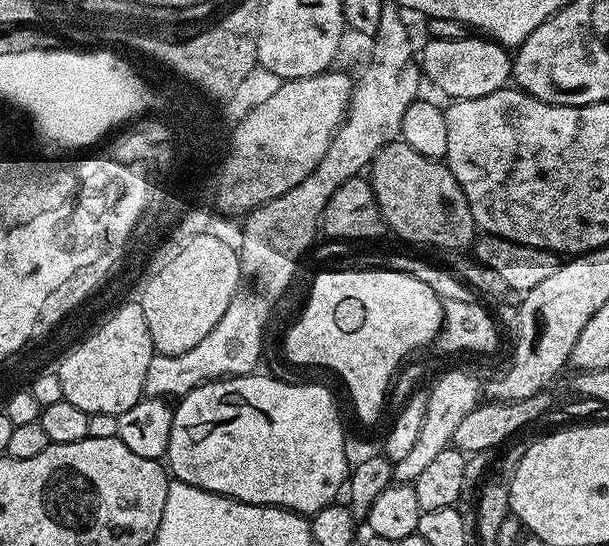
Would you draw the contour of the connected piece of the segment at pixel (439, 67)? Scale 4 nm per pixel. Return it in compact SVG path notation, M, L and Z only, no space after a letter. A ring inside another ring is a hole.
M464 35L457 37L436 37L428 40L428 45L421 49L421 73L427 77L443 93L448 93L448 98L464 101L477 99L481 95L489 95L493 91L504 88L512 80L511 63L512 54L494 39L484 39L479 35Z

